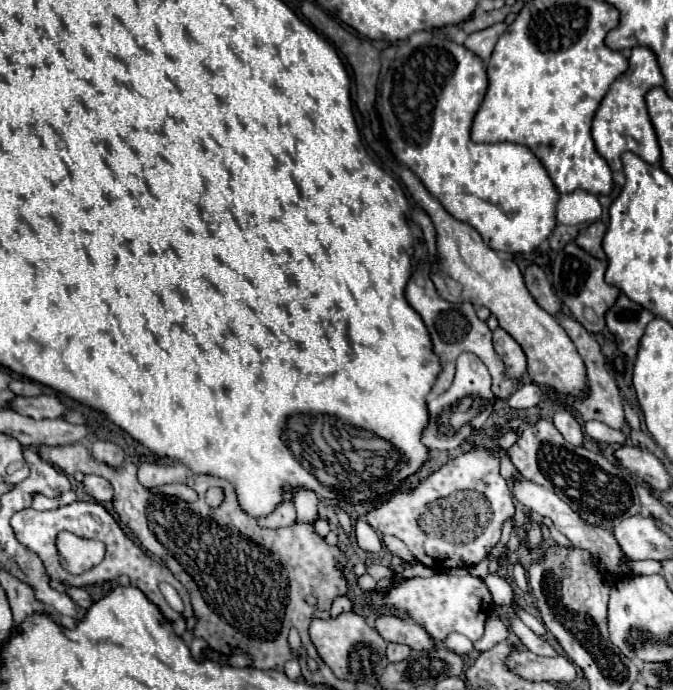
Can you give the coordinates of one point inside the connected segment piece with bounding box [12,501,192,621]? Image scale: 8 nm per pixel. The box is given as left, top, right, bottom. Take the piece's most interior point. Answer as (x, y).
(37, 530)

